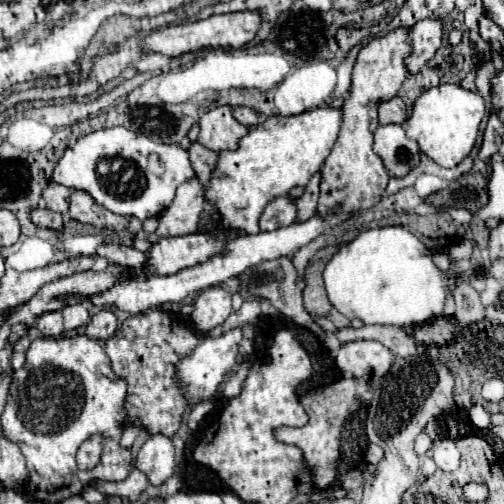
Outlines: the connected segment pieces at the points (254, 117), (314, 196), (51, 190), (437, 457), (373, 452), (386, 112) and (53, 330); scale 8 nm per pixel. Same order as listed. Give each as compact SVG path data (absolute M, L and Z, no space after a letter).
M244 106L234 108L234 118L236 118L240 124L248 126L248 128L254 128L254 126L258 124L258 114L256 114L252 108L244 108Z
M314 174L312 180L306 184L304 196L296 200L296 220L308 220L308 216L316 214L316 202L318 202L318 184L320 184L320 174Z
M50 182L48 188L44 190L44 200L46 200L46 208L52 212L60 212L66 214L68 212L68 200L70 200L70 190Z
M454 440L436 442L434 450L432 450L432 458L434 458L436 466L446 472L454 472L460 466L460 452L458 452Z
M369 443L366 452L365 452L365 460L367 463L372 465L377 465L380 460L383 458L384 450L380 448L380 446L376 446L376 444Z
M398 96L380 104L380 112L378 112L380 124L402 124L402 122L406 122L406 118L408 118L406 106Z
M46 312L38 318L36 328L44 334L44 336L60 336L64 332L62 326L62 312Z

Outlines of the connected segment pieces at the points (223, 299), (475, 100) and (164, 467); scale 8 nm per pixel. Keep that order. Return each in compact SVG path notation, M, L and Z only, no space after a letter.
M212 286L198 294L198 298L194 300L194 310L190 318L196 330L206 334L212 328L220 326L230 314L232 314L230 294L220 286Z
M440 84L426 90L414 104L412 116L406 122L406 136L416 140L420 150L444 168L460 164L474 148L478 138L478 126L486 114L484 100L478 92L464 90L458 84Z
M162 434L150 436L136 456L136 468L146 474L152 486L164 484L174 468L174 446L170 438Z

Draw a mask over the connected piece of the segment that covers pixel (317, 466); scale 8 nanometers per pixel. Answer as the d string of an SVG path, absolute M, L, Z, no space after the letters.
M342 378L334 384L325 385L309 390L301 398L302 406L306 408L306 414L310 416L310 422L302 428L276 428L274 436L280 442L294 444L304 452L304 460L308 468L312 470L312 478L318 488L328 488L336 480L336 468L338 468L338 456L340 456L340 434L342 426L350 416L350 406L356 400L356 384L354 378Z

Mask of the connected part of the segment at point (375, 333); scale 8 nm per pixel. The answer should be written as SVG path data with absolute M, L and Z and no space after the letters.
M362 326L362 328L344 328L338 330L340 342L354 342L354 340L378 340L386 348L390 348L396 356L408 358L416 354L416 340L404 328L392 326Z

